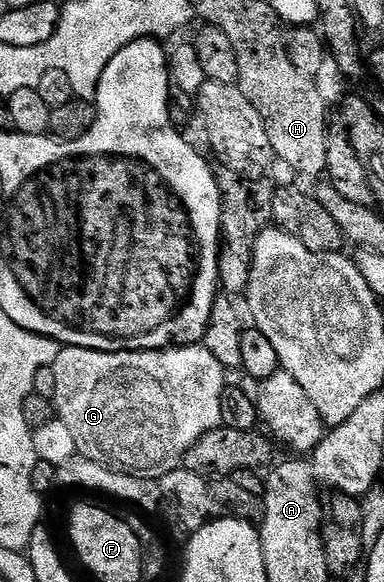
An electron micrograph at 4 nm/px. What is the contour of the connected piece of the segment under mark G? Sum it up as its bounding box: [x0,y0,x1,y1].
[50,343,225,482]

